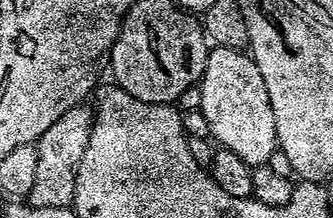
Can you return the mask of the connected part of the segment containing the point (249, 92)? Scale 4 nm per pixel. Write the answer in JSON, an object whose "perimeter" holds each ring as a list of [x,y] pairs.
{"perimeter":[[[213,46],[207,56],[207,64],[199,85],[203,92],[200,110],[207,118],[209,138],[220,149],[230,150],[235,156],[239,156],[239,160],[243,160],[248,166],[266,165],[271,152],[279,149],[275,132],[275,112],[271,112],[271,96],[267,96],[267,84],[263,84],[263,75],[259,73],[253,57],[245,50]]]}

